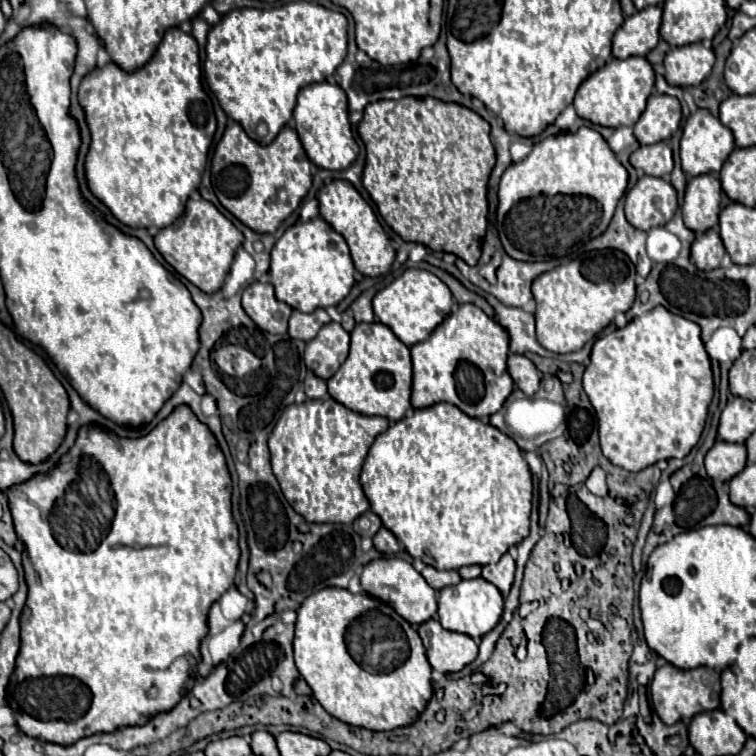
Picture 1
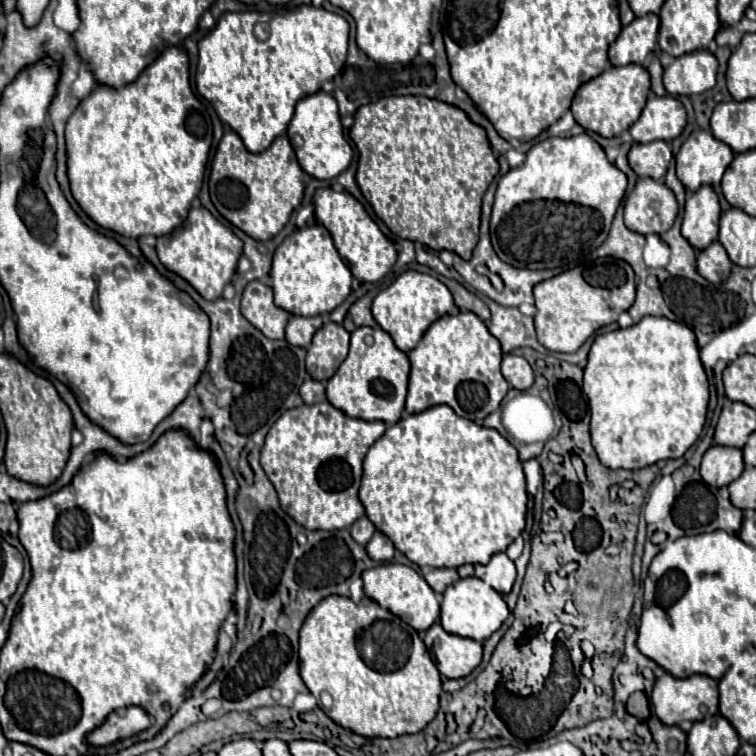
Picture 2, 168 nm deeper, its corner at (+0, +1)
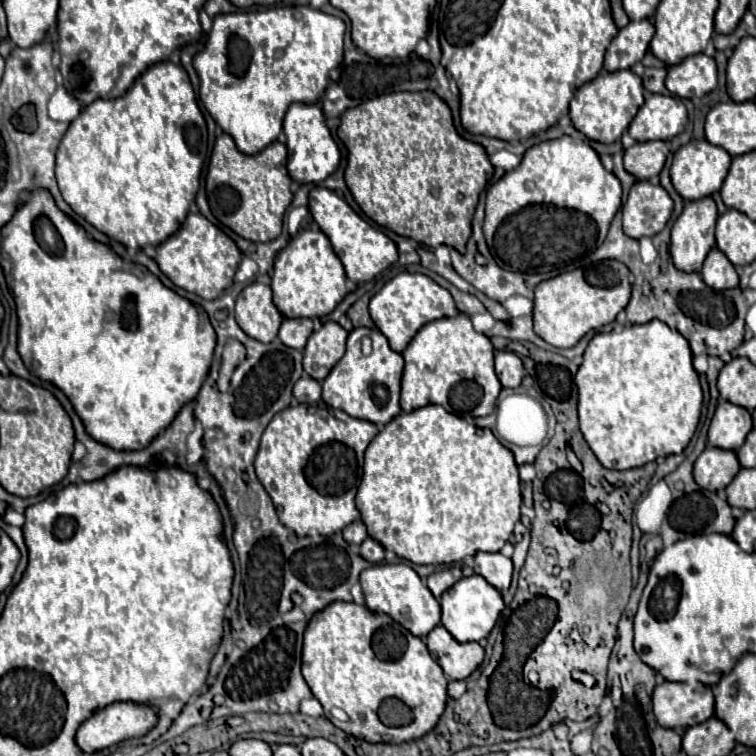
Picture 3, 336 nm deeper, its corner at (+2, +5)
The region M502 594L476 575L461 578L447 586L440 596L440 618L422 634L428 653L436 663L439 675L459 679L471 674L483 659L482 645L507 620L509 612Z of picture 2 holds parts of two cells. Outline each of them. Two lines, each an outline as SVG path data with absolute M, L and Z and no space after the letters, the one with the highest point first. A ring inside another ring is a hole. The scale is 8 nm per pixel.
M476 575L461 578L453 585L447 586L446 591L440 596L440 624L449 634L456 634L464 638L472 638L477 642L485 642L507 620L509 612L502 594L492 586L477 578Z
M440 621L434 622L430 629L425 634L422 634L422 639L428 653L436 663L439 675L445 676L446 679L459 679L468 676L481 664L481 660L483 659L483 643L472 640L472 638L449 634L442 628Z

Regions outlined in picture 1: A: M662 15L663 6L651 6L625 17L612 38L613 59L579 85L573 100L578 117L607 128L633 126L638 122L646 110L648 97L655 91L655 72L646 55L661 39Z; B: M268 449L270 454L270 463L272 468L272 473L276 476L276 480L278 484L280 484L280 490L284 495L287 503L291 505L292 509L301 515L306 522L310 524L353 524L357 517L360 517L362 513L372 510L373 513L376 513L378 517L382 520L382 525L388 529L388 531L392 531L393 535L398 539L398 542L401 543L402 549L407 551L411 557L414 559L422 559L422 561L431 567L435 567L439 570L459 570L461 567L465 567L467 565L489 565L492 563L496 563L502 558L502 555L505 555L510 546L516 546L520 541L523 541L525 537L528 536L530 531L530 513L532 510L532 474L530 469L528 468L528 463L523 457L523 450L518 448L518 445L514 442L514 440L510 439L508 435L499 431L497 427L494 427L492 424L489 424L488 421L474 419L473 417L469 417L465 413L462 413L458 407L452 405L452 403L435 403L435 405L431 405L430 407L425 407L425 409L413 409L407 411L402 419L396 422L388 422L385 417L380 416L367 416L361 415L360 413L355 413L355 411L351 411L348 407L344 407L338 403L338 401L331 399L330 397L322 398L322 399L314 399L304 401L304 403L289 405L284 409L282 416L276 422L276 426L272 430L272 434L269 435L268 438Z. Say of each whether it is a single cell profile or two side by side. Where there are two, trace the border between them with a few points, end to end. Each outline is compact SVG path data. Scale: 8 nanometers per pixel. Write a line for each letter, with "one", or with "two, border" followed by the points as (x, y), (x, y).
A: two, border (645, 56), (632, 55), (626, 58), (613, 58)
B: two, border (391, 422), (386, 430), (373, 439), (359, 472), (358, 480), (369, 502), (369, 509)

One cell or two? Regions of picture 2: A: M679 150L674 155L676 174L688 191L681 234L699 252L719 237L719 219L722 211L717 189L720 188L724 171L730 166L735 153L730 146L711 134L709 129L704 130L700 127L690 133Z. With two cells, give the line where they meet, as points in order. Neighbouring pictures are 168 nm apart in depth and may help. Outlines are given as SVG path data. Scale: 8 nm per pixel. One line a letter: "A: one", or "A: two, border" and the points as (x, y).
A: two, border (717, 188), (703, 183), (695, 190), (688, 192)

